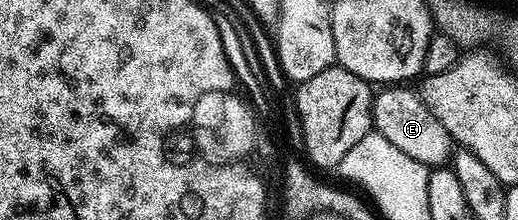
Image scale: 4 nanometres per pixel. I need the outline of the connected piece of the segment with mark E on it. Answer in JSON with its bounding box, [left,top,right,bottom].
[371,84,453,168]

